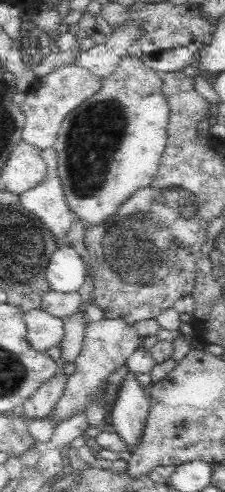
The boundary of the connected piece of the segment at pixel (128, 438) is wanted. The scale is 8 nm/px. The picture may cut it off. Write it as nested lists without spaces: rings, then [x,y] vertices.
[[[129,372],[121,383],[117,401],[111,406],[108,425],[119,435],[126,450],[132,452],[142,442],[150,410],[147,387],[141,386],[135,374]]]

